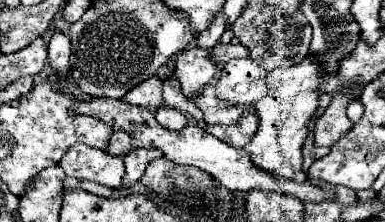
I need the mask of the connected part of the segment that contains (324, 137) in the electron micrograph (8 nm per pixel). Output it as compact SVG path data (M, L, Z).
M343 91L335 93L329 109L315 123L315 145L317 147L331 147L335 141L339 141L343 137L343 133L347 133L353 127L353 123L345 115L349 97L351 95L347 95Z

